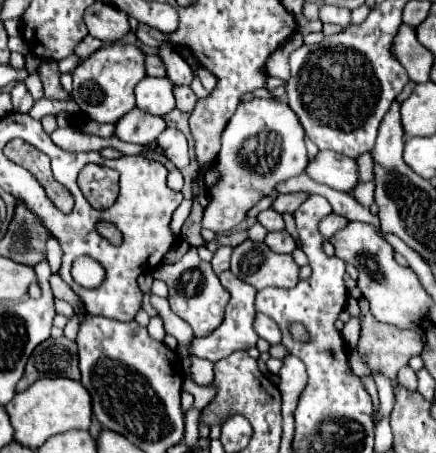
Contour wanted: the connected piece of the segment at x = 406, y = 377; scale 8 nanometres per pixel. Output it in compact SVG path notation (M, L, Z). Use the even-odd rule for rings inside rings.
M408 365L398 371L396 381L398 381L398 387L404 387L408 391L416 391L416 373Z

